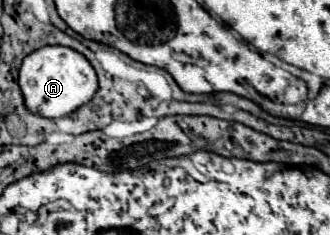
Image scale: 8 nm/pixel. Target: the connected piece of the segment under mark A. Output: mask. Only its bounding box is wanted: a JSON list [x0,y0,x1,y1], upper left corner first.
[19,45,97,119]

